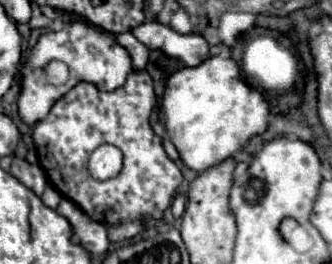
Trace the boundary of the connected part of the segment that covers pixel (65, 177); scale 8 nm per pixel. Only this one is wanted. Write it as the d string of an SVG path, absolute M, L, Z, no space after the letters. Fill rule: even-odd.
M131 71L123 87L115 91L99 91L91 83L77 83L69 93L57 99L45 119L33 127L33 141L39 163L49 181L81 207L91 221L105 225L111 243L133 239L143 233L143 215L163 219L173 197L183 183L183 173L165 153L161 139L149 125L149 115L155 105L153 79L143 71ZM103 143L123 151L123 171L107 181L97 181L87 171L89 155Z

